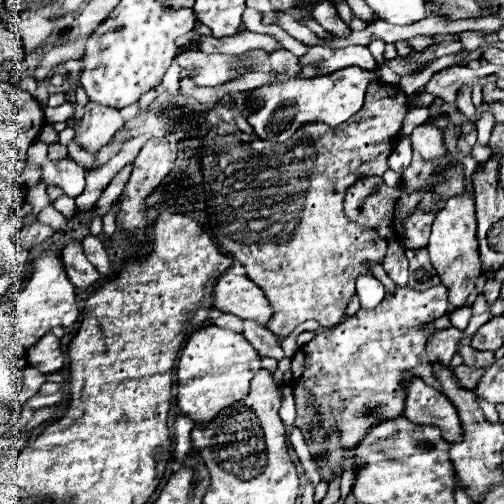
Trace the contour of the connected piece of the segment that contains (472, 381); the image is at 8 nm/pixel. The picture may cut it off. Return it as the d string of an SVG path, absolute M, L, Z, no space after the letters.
M460 365L454 369L460 385L466 389L474 389L476 383L480 381L480 377L484 375L484 371L486 371L484 367L468 367L468 365Z

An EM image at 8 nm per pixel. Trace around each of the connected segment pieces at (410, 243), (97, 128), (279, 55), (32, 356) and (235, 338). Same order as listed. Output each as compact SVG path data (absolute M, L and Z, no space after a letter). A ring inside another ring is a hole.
M414 211L404 227L404 247L406 249L418 249L418 247L426 247L428 245L428 237L430 237L430 227L432 221L436 217L436 211Z
M90 101L84 107L84 117L80 121L80 129L76 131L76 139L84 149L96 153L114 137L118 129L122 129L122 125L124 119L118 109Z
M288 49L272 51L270 53L270 65L272 65L272 71L276 71L276 73L284 73L288 77L298 77L300 75L298 57L292 55Z
M46 333L36 345L32 345L26 351L26 361L44 375L62 369L64 355L62 355L58 337L54 337L52 333Z
M206 325L190 333L178 361L178 409L194 423L206 423L248 393L252 375L260 369L260 355L242 333Z

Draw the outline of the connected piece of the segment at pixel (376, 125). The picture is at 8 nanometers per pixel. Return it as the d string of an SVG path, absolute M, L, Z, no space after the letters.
M392 89L392 95L390 93L376 93L374 97L370 97L370 99L366 99L366 103L364 103L364 107L350 119L350 121L346 121L346 123L342 123L342 125L338 125L338 127L328 127L328 125L324 125L324 123L306 123L306 125L302 125L300 129L296 129L296 133L292 135L292 139L322 139L322 157L318 157L318 153L316 153L316 159L314 159L314 153L312 151L308 151L308 153L292 153L290 151L290 171L274 171L274 173L270 173L270 179L256 179L256 177L252 177L252 183L246 183L244 179L240 181L240 179L236 179L236 183L228 183L228 185L222 185L222 183L208 183L208 179L204 179L204 175L198 175L196 177L196 185L190 185L190 189L186 189L186 191L204 191L206 195L208 195L208 199L206 199L206 211L208 211L208 221L210 221L210 229L212 229L212 233L214 233L214 237L218 239L218 243L222 245L222 249L226 251L226 253L230 253L236 261L240 261L242 263L242 267L246 269L246 275L264 291L264 295L266 295L266 299L268 299L268 303L270 303L270 307L274 309L274 313L272 313L272 317L270 317L270 321L268 321L268 329L274 333L274 335L280 335L280 337L286 337L286 335L290 335L300 323L304 323L304 321L308 321L308 319L316 319L322 327L334 327L334 325L338 325L342 319L344 319L344 309L346 309L346 305L352 301L352 297L356 295L356 289L354 289L354 281L356 281L356 277L358 275L362 275L362 273L370 273L370 267L368 267L368 261L370 263L378 263L378 265L382 265L382 261L384 261L384 255L386 255L386 243L384 243L384 239L380 239L380 235L376 235L376 231L368 231L368 227L356 227L354 223L348 223L348 219L346 219L346 215L344 215L344 209L342 209L342 201L344 201L344 195L346 195L346 189L358 179L358 177L366 177L366 175L384 175L384 171L388 169L388 165L386 165L386 157L390 155L390 151L392 151L392 147L394 147L394 137L398 135L398 129L400 129L400 125L402 125L402 119L404 119L404 115L406 115L406 111L408 111L408 97L406 97L406 93L402 91L402 89L398 89L398 95L394 93L394 89Z

